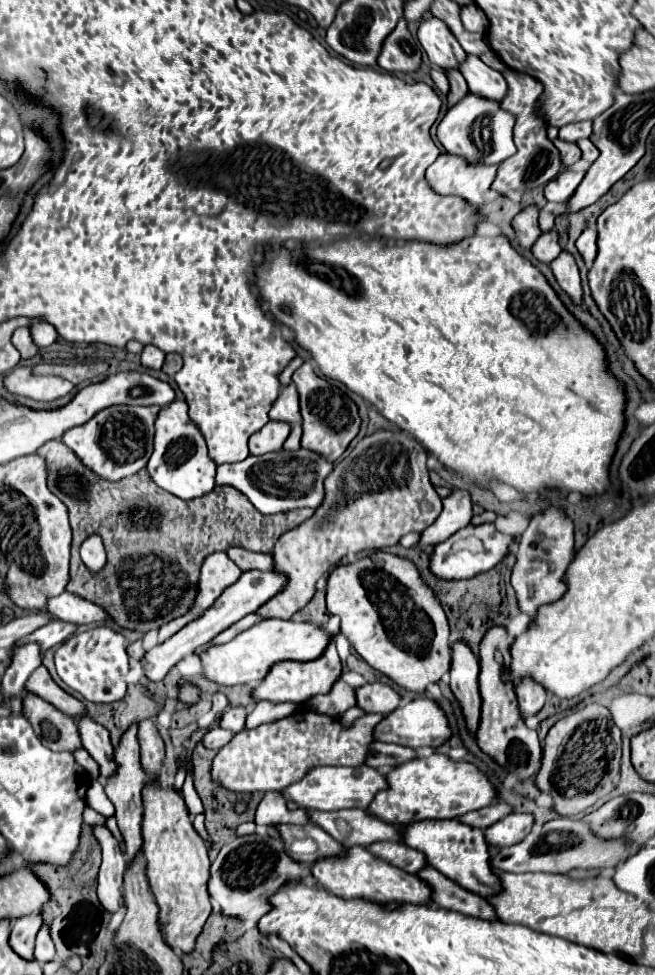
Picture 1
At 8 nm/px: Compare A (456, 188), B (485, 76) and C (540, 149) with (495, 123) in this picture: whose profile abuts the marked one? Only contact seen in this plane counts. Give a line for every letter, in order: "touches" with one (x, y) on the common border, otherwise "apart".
A: touches (468, 160)
B: touches (484, 97)
C: touches (512, 132)

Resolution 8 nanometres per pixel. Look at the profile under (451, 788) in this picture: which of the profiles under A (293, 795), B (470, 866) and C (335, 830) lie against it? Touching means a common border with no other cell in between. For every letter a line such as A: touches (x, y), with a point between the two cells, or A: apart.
A: touches (380, 790)
B: touches (429, 819)
C: touches (382, 820)

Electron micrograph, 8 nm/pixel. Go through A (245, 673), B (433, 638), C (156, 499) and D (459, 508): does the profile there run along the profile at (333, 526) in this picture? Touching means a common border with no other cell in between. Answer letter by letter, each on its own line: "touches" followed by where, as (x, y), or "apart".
A: touches (277, 617)
B: touches (330, 570)
C: touches (290, 530)
D: touches (435, 519)

